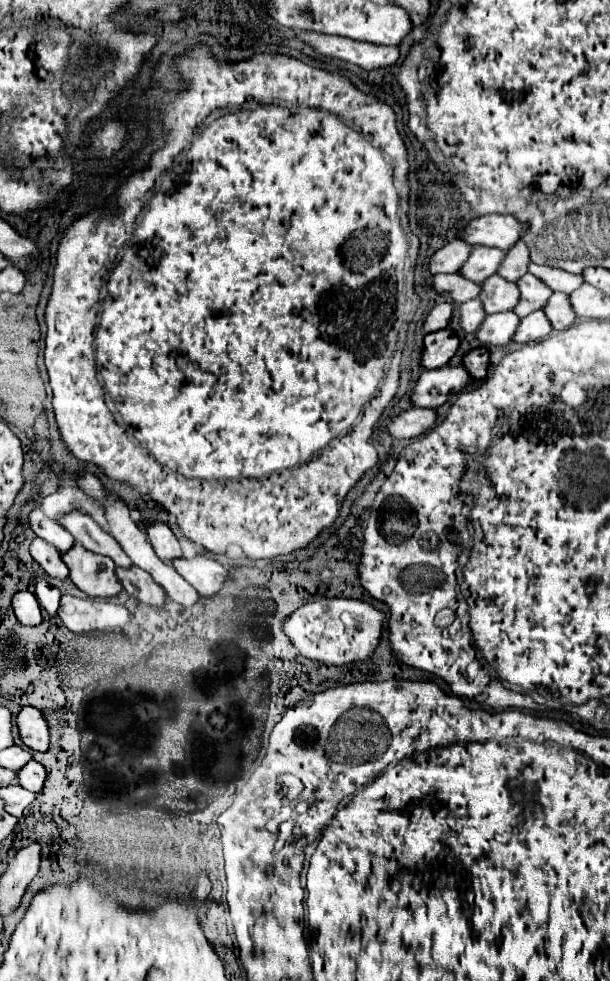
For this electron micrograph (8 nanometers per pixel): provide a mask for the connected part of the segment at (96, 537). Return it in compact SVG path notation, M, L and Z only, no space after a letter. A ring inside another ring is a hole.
M71 512L65 518L61 518L59 522L61 522L61 526L65 526L65 530L69 530L73 534L77 544L87 548L89 552L109 556L115 562L115 566L121 566L121 568L133 566L129 556L125 556L125 552L121 552L121 546L117 544L117 540L111 534L103 532L91 516L81 514L81 512Z

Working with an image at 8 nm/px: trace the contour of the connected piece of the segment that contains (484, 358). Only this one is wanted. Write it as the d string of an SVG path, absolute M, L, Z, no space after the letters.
M479 346L477 350L469 352L463 358L465 368L469 370L469 374L477 380L483 380L487 376L487 368L489 368L489 350L485 346Z

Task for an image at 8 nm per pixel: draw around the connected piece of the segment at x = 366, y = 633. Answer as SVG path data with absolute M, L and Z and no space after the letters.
M321 598L311 604L303 604L283 622L283 632L293 648L315 662L327 666L347 666L365 662L377 650L383 636L383 622L387 612L377 608L373 602L357 598Z

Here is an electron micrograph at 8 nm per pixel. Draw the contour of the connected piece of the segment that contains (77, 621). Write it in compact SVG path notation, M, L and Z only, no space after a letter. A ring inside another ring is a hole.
M61 596L59 606L59 620L71 632L92 633L111 628L123 628L129 624L131 614L125 606L99 600L99 598L75 598L75 596Z

